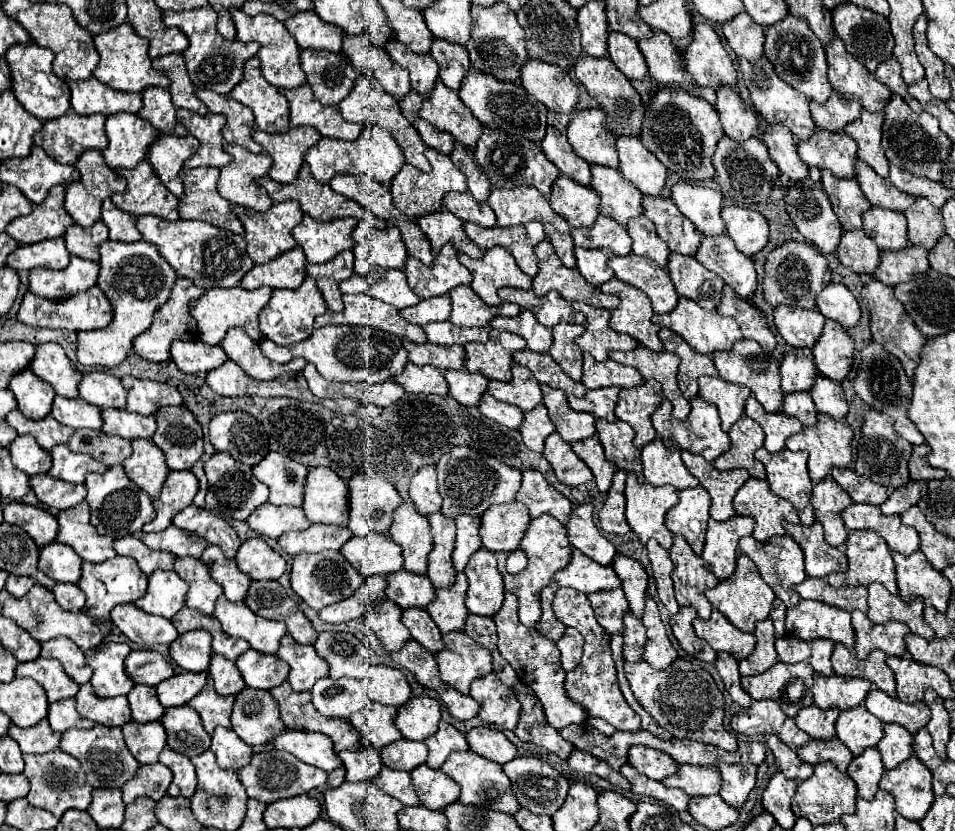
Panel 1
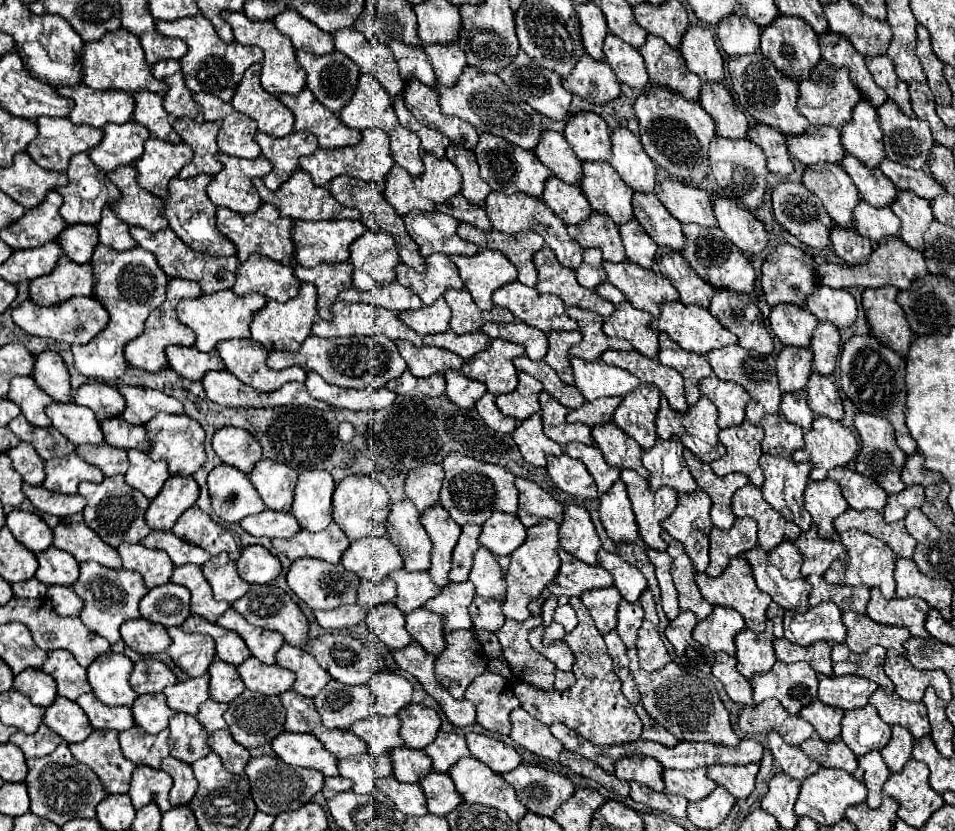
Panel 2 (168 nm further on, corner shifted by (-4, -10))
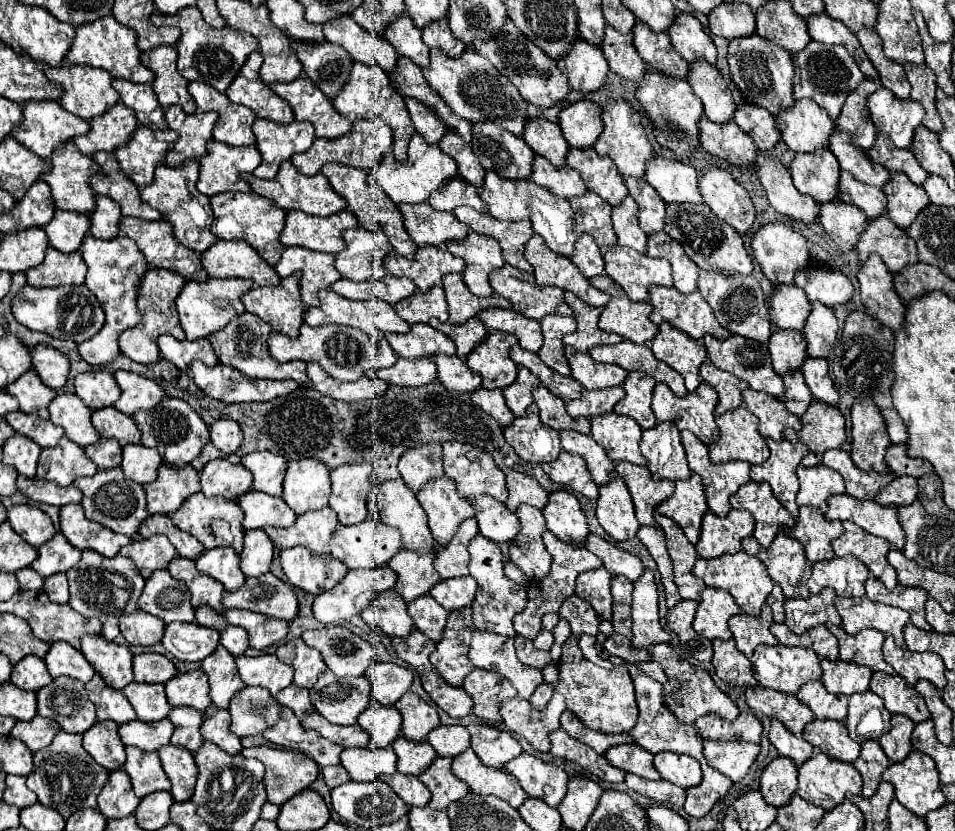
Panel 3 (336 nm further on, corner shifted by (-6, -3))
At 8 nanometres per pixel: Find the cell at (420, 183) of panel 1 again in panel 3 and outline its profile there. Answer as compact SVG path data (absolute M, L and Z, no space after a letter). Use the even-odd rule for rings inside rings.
M413 134L411 142L409 142L409 160L407 160L407 164L399 162L391 152L387 152L383 156L383 160L377 164L377 168L373 172L373 178L381 186L381 190L395 204L401 204L401 202L417 204L417 202L427 202L433 190L441 188L441 184L445 184L449 178L457 176L457 164L453 164L453 162L455 160L449 160L449 156L443 154L437 144L435 146L427 144L421 138L421 134Z

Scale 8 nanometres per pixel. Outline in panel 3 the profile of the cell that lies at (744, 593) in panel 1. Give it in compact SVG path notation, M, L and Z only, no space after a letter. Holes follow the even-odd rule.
M743 550L737 552L737 554L717 556L713 560L699 558L697 564L693 566L693 574L699 576L705 584L709 584L713 588L725 588L735 598L735 602L739 604L739 608L745 614L751 614L751 616L759 616L763 602L767 600L769 592L773 590L773 582L771 582L769 574L767 574L765 564L761 560L757 560L755 556L749 556Z

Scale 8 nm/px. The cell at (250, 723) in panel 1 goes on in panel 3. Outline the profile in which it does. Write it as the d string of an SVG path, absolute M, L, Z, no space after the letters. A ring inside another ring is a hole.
M247 686L233 696L229 712L231 712L231 732L243 738L261 734L263 730L271 728L279 718L281 706L269 694L269 690L259 686L257 688Z

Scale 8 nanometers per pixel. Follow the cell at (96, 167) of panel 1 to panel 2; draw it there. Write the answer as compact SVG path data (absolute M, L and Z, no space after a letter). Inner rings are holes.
M77 153L71 157L71 163L67 167L67 177L69 177L69 185L55 189L65 199L65 203L61 207L61 217L69 225L79 225L79 223L97 225L101 219L101 211L109 203L109 199L119 199L119 189L107 179L105 171L99 171L95 167L95 163L91 163L87 153Z

